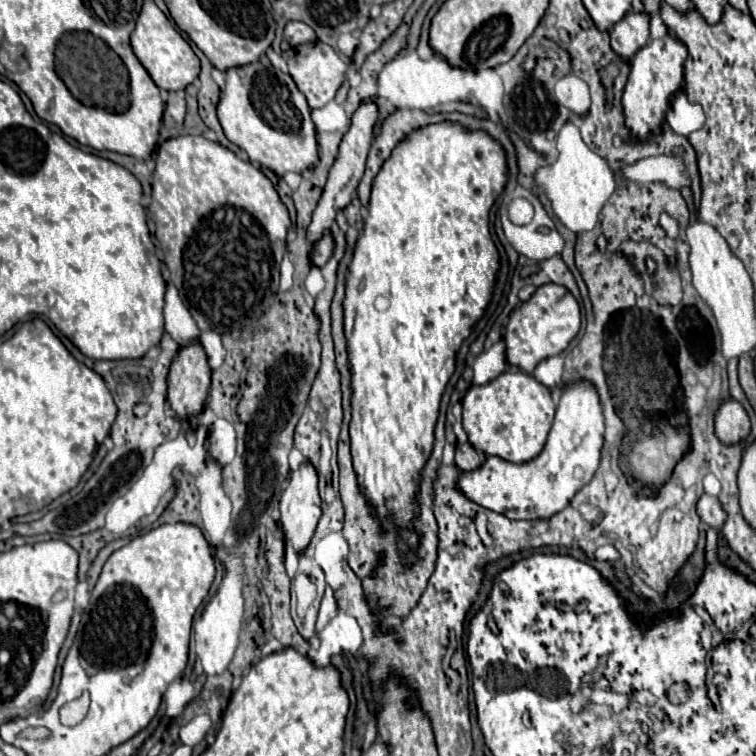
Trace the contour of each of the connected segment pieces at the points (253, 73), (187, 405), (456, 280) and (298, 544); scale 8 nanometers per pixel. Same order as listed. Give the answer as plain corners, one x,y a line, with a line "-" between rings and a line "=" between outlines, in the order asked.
263,60
225,70
225,86
221,88
221,96
217,102
217,118
223,126
225,136
241,150
245,150
249,154
249,160
261,162
265,168
273,170
279,176
283,176
285,172
303,172
313,162
317,162
315,126
311,122
311,110
305,96
301,96
289,74
275,72
275,68
=
189,342
179,348
167,376
167,400
171,408
179,416
191,418
203,408
209,394
209,384
211,368
201,342
=
437,122
423,128
417,128
409,132
391,152
391,156
383,162
381,170
373,178
371,184
371,198
367,206
367,218
363,224
363,230
355,242
353,258
347,268
347,282
345,282
345,300
343,300
343,330
347,340
347,358
351,366
351,456
359,486
369,498
371,504
377,506
379,516
393,516
393,520
403,528
413,516
417,516
417,488
419,488
419,470
427,462
431,448
433,448
433,428
439,416
439,402
441,394
455,372
455,358
461,348
461,342
471,334
473,326
481,320
485,308
491,302
493,288
497,282
501,256
497,246
491,240
489,230
489,210
493,202
499,198
507,184
507,158
503,146
485,130
465,130
459,122
=
303,462
301,468
291,474
289,486
279,500
279,514
281,516
277,520
277,526
283,534
285,544
291,546
295,550
295,554
301,554
309,546
313,532
317,528
319,516
321,516
321,498
319,498
319,492
317,492
317,474
315,474
313,466
309,466
307,462

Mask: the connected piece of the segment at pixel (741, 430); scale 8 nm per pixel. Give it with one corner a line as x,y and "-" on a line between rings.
725,398
719,406
719,410
715,412
715,434
721,442
725,444
733,444
743,440
751,430
749,424
749,416
745,412
745,408
733,400
733,398

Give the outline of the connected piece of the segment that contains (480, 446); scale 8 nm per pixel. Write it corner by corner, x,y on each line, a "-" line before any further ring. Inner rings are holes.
503,372
485,386
471,386
461,400
463,430
477,452
509,462
527,462
541,452
553,424
551,392
527,372

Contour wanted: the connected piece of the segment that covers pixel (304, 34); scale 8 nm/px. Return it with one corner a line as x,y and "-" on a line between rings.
287,22
285,30
283,30
283,38
291,44
291,46
297,46
297,44
305,44
309,40
315,40
315,32
313,28
309,28
305,22

